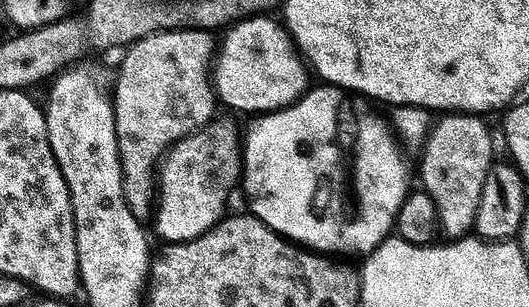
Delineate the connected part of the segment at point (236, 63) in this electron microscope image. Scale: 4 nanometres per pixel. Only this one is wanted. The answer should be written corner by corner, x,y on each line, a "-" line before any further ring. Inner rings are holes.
268,17
236,24
218,45
212,67
217,100
238,113
256,117
294,105
309,90
310,71
285,26

